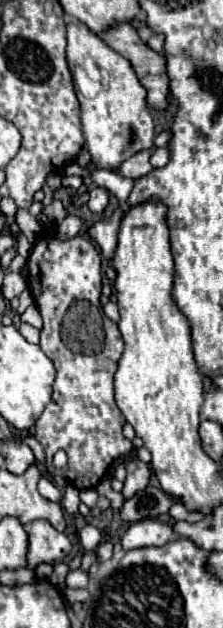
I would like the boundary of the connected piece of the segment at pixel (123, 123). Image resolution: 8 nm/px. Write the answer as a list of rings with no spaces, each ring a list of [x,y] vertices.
[[[82,22],[68,24],[68,68],[74,80],[74,90],[82,112],[82,130],[86,148],[92,154],[92,162],[98,168],[114,170],[132,154],[154,146],[154,122],[146,106],[146,90],[138,84],[130,62],[112,48],[106,48],[104,40],[90,32]]]

